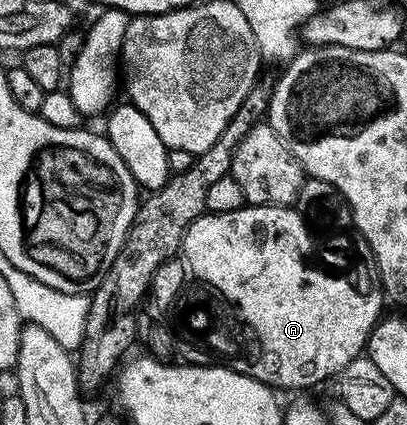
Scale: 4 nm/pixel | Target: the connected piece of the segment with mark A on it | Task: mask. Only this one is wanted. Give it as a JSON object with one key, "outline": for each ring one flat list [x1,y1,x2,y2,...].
{"outline":[[245,205,230,213,199,215,184,234,182,258,187,270,191,274,193,271,204,287,214,283,229,299,236,300,263,339,268,358,254,365,246,365,242,358,237,358,235,370,273,389,289,387,296,391,299,387,324,383,331,375,332,378,339,376,350,361,365,354,370,333,385,314,384,288,380,286,370,245,364,238,359,233,348,235,346,249,342,253,344,267,340,267,340,271,320,271,320,267,316,267,316,259,312,259,312,247,308,247,308,241,314,235,307,226,309,224,304,216,291,206]]}

